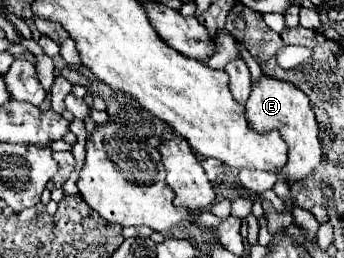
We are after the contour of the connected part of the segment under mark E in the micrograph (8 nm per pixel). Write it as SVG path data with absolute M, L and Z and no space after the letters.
M262 77L252 85L252 95L246 103L246 119L250 123L250 129L258 133L270 133L278 129L280 137L288 145L288 163L282 167L280 175L288 185L294 185L298 181L304 181L322 161L322 147L320 147L320 127L314 119L314 113L310 109L310 103L306 95L294 87L292 83L278 81L272 77Z

